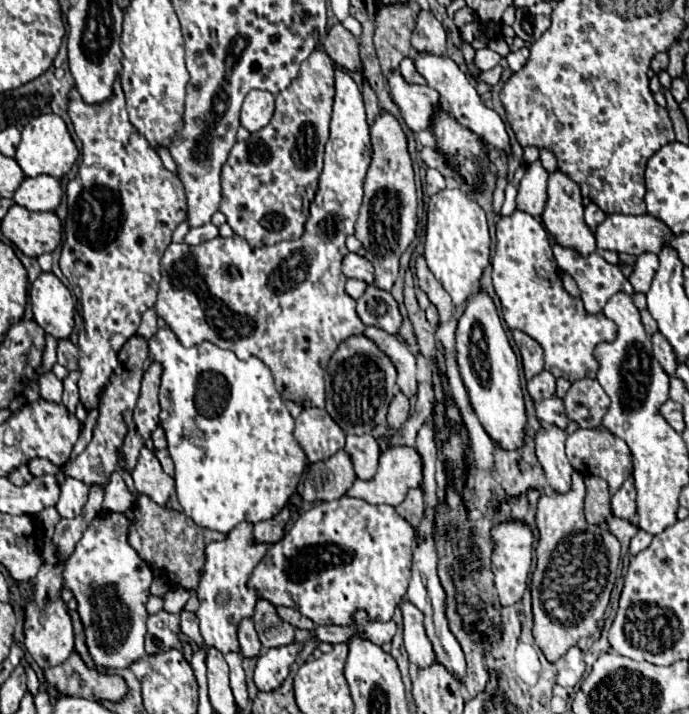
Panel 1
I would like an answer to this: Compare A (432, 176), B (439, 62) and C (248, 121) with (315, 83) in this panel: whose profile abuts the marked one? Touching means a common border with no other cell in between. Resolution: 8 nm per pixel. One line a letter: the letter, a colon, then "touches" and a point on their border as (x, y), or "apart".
A: apart
B: apart
C: touches (270, 120)

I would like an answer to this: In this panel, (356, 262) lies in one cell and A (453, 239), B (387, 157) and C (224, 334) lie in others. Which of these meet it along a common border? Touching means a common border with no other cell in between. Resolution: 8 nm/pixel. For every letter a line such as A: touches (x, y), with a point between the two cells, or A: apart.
A: apart
B: touches (373, 268)
C: touches (341, 267)

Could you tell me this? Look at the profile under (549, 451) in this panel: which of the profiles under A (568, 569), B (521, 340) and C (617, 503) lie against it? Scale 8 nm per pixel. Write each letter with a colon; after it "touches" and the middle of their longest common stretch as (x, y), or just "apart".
A: touches (569, 487)
B: apart
C: apart

